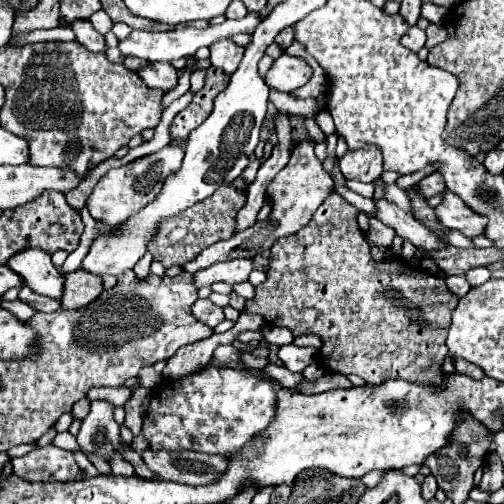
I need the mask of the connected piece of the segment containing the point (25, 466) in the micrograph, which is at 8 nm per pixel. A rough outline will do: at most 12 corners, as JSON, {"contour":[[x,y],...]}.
{"contour":[[52,444],[12,458],[30,482],[82,480],[74,454]]}

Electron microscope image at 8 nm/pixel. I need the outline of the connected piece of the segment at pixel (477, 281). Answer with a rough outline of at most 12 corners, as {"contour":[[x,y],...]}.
{"contour":[[474,268],[466,272],[472,286],[488,282],[492,278],[488,268]]}

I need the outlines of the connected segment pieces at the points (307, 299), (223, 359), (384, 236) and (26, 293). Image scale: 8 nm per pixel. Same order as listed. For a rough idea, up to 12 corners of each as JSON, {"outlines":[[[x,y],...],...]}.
{"outlines":[[[332,194],[246,312],[368,384],[440,384],[458,300]],[[218,346],[214,358],[220,366],[240,360],[236,348]],[[370,218],[368,238],[378,246],[390,248],[394,230]],[[23,286],[18,299],[39,312],[52,313],[59,300],[46,298]]]}

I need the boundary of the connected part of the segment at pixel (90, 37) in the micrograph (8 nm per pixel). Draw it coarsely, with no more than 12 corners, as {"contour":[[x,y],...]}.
{"contour":[[78,20],[72,30],[90,52],[106,50],[104,36],[88,20]]}

